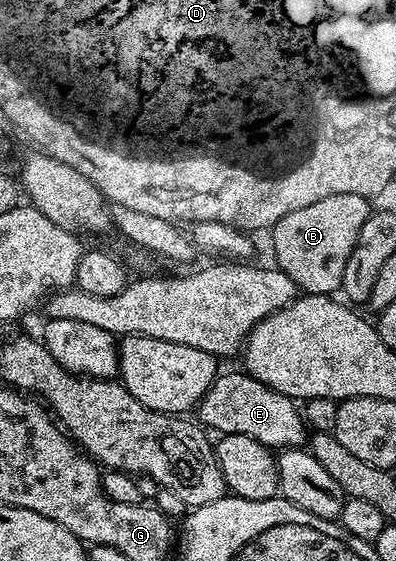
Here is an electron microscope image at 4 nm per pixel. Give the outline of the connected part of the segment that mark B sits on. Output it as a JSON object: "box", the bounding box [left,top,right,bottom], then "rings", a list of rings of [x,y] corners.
{"box":[269,193,372,296],"rings":[[[336,193],[304,209],[296,209],[296,213],[288,213],[288,217],[280,217],[280,221],[274,223],[269,232],[274,242],[273,262],[278,270],[292,277],[299,292],[328,296],[341,292],[348,257],[352,257],[352,249],[356,249],[364,221],[372,214],[370,203],[365,195]]]}

